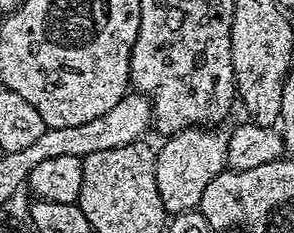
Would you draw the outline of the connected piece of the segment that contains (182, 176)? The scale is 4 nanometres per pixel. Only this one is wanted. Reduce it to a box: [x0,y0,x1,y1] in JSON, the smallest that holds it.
[156,128,229,215]

